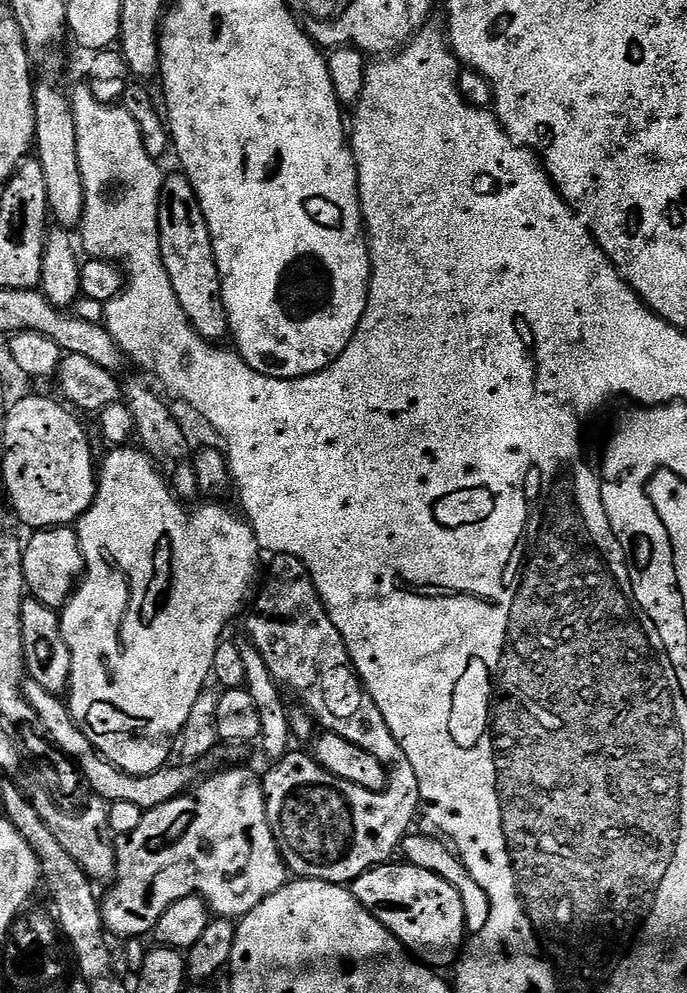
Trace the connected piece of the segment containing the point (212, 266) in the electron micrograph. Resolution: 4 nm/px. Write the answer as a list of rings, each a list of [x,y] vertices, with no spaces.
[[[177,174],[165,175],[164,185],[160,191],[160,249],[166,274],[170,274],[170,286],[178,294],[178,302],[191,322],[192,329],[203,340],[220,342],[229,335],[228,315],[222,298],[222,282],[218,274],[218,262],[214,258],[214,246],[202,206],[196,200],[194,186],[187,176]]]

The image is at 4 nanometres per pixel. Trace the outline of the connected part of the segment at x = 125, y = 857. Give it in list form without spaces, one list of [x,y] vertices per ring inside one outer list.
[[[228,768],[225,772],[214,773],[209,780],[202,780],[191,790],[185,792],[184,795],[174,798],[157,808],[147,809],[142,818],[142,822],[138,822],[138,830],[119,837],[115,841],[116,863],[114,865],[114,881],[116,880],[116,885],[108,893],[103,893],[102,896],[104,926],[113,937],[114,935],[124,936],[123,938],[147,937],[147,932],[149,935],[155,929],[158,918],[162,918],[162,914],[166,914],[168,907],[187,896],[203,896],[209,909],[217,917],[239,918],[250,914],[250,910],[254,910],[254,906],[258,906],[258,902],[270,898],[270,894],[282,890],[284,885],[289,883],[290,873],[288,871],[288,865],[284,863],[282,854],[278,850],[276,839],[274,838],[272,827],[266,814],[266,798],[264,797],[264,786],[261,777],[259,775],[255,776],[248,768]]]

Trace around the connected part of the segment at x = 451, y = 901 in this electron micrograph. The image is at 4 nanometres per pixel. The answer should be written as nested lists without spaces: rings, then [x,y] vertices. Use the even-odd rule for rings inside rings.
[[[407,862],[396,863],[380,864],[376,868],[371,868],[366,874],[362,874],[357,880],[352,881],[350,885],[352,893],[371,916],[378,918],[378,922],[382,922],[382,926],[389,928],[405,949],[419,957],[425,965],[436,970],[441,970],[440,968],[446,967],[447,964],[455,965],[466,944],[464,926],[466,909],[464,909],[463,900],[465,897],[458,890],[454,890],[450,882],[446,882],[430,870],[422,870]]]

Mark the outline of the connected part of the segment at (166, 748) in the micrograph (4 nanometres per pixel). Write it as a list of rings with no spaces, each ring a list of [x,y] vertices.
[[[116,446],[109,451],[112,453],[105,458],[104,465],[101,463],[98,468],[96,497],[92,507],[75,525],[74,531],[80,538],[80,549],[84,555],[84,575],[60,612],[60,629],[66,638],[66,646],[70,646],[72,659],[72,674],[66,693],[66,703],[68,711],[72,713],[72,719],[90,738],[93,746],[100,749],[102,755],[107,756],[111,764],[117,764],[123,772],[141,776],[156,772],[169,763],[168,755],[172,752],[172,739],[175,741],[181,735],[194,702],[198,701],[198,696],[206,689],[209,683],[207,680],[212,676],[214,650],[218,650],[220,641],[225,639],[224,627],[227,626],[228,620],[234,619],[240,611],[241,613],[245,611],[257,587],[256,571],[260,568],[262,549],[247,519],[240,514],[235,516],[230,509],[223,508],[220,502],[208,502],[212,504],[204,504],[201,508],[188,513],[180,505],[183,503],[173,492],[165,473],[158,470],[156,461],[139,447],[136,447],[137,449],[132,447]]]

